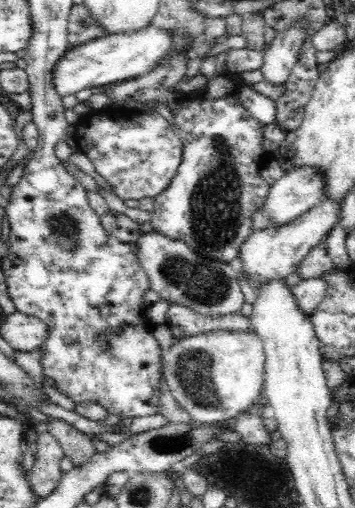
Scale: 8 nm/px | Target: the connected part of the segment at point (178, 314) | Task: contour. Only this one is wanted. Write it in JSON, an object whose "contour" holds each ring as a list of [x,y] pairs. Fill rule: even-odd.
{"contour":[[[179,304],[170,305],[165,314],[164,324],[170,328],[175,340],[217,329],[253,331],[250,320],[240,312],[209,318]]]}

